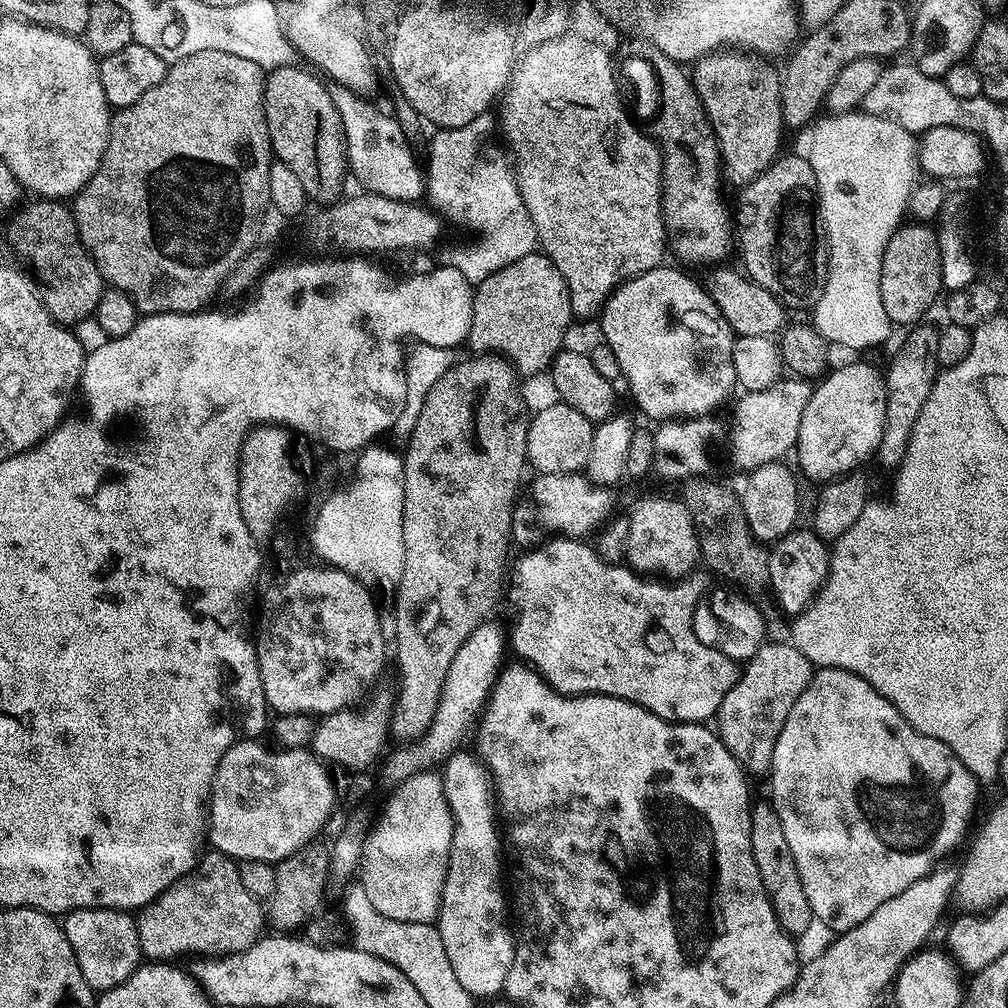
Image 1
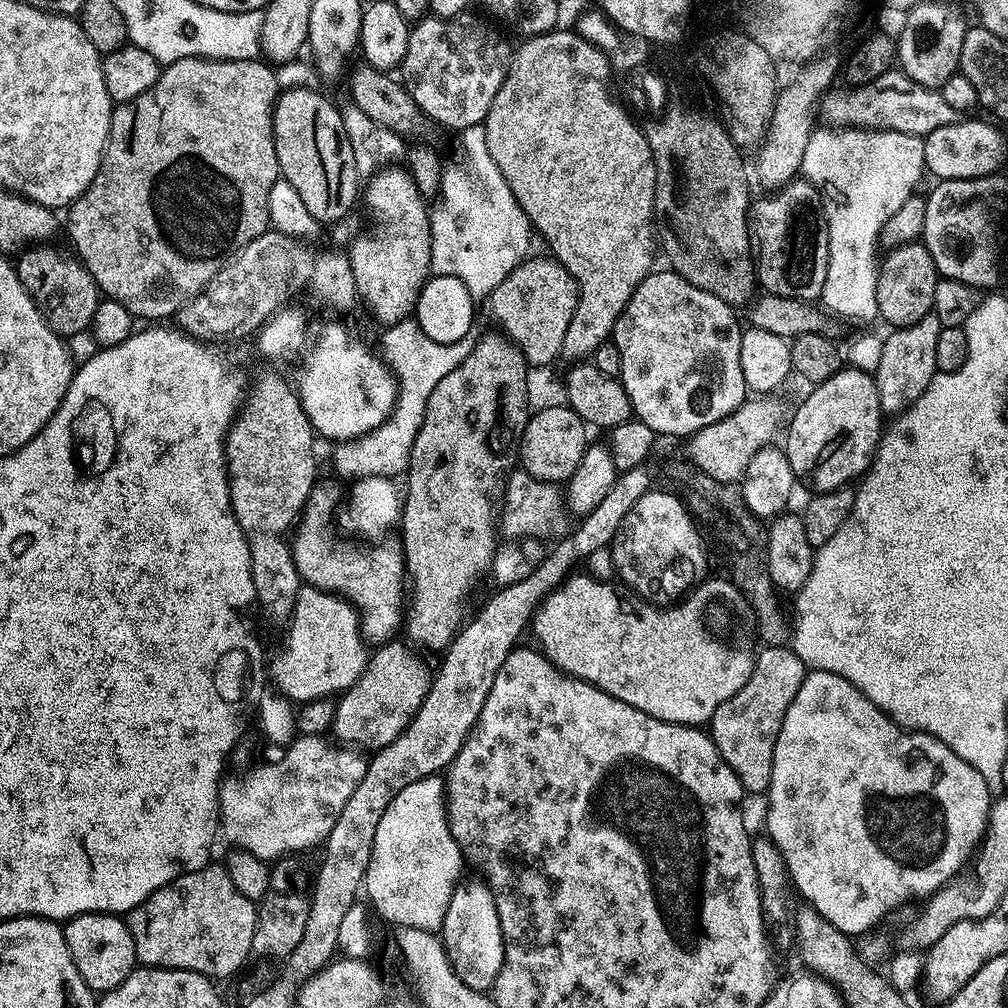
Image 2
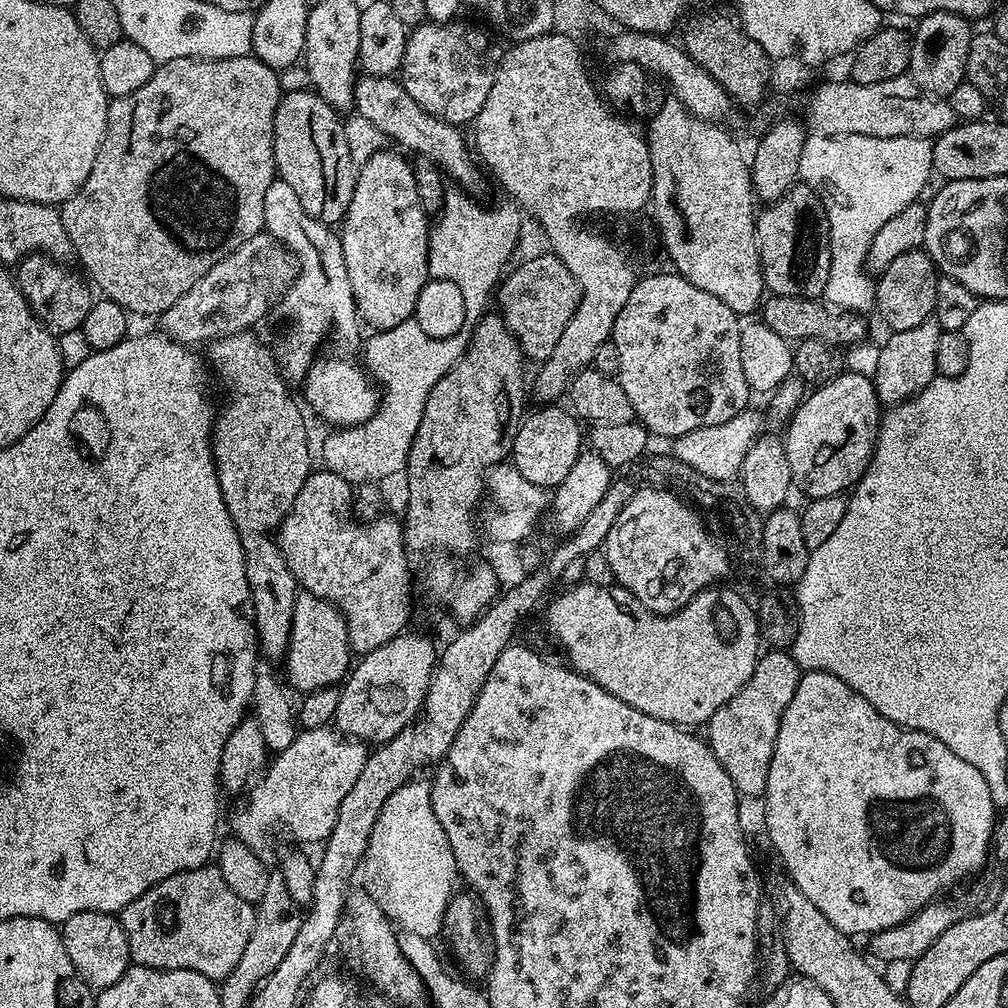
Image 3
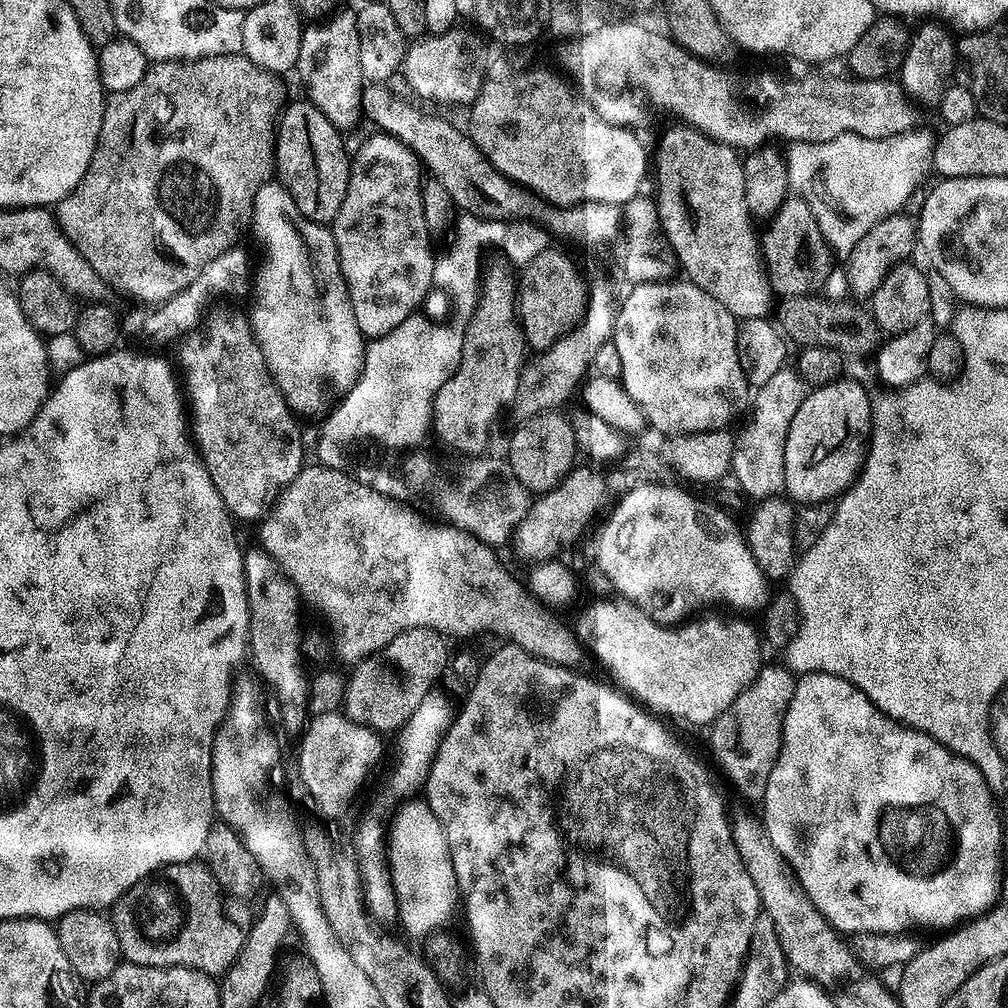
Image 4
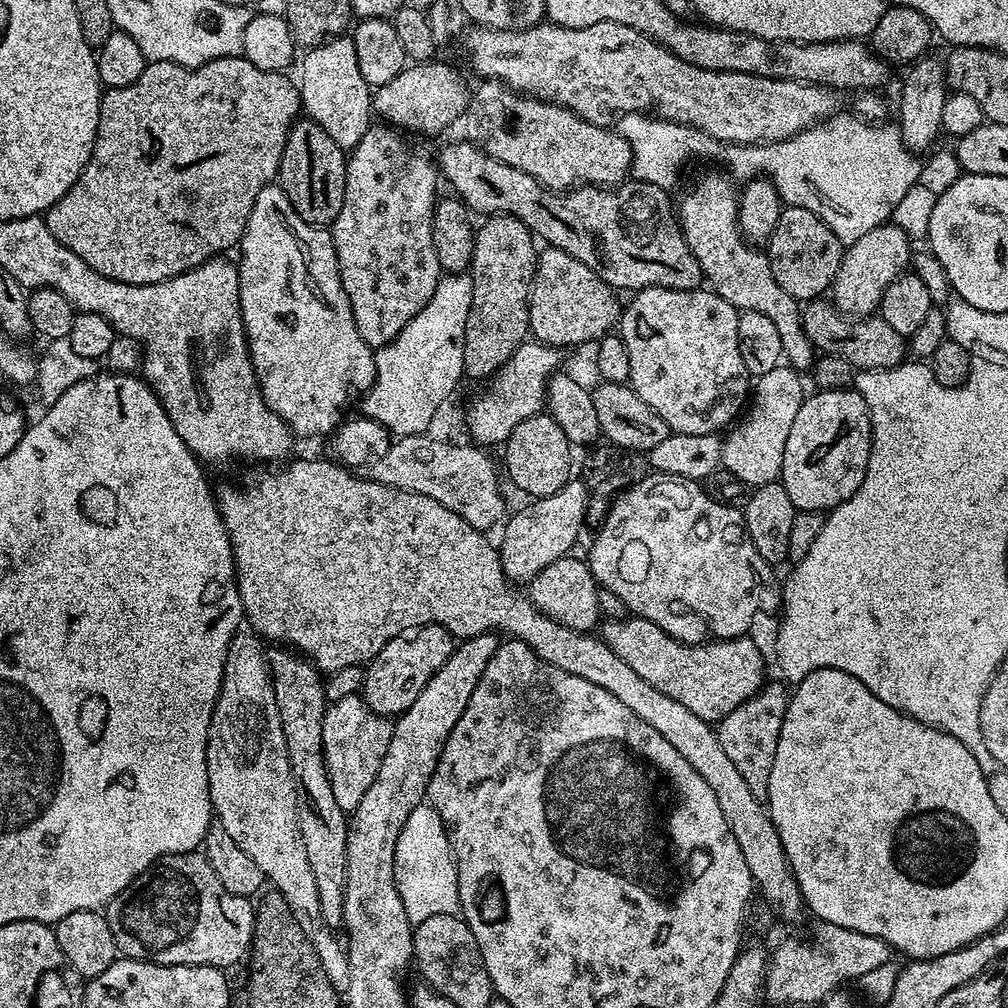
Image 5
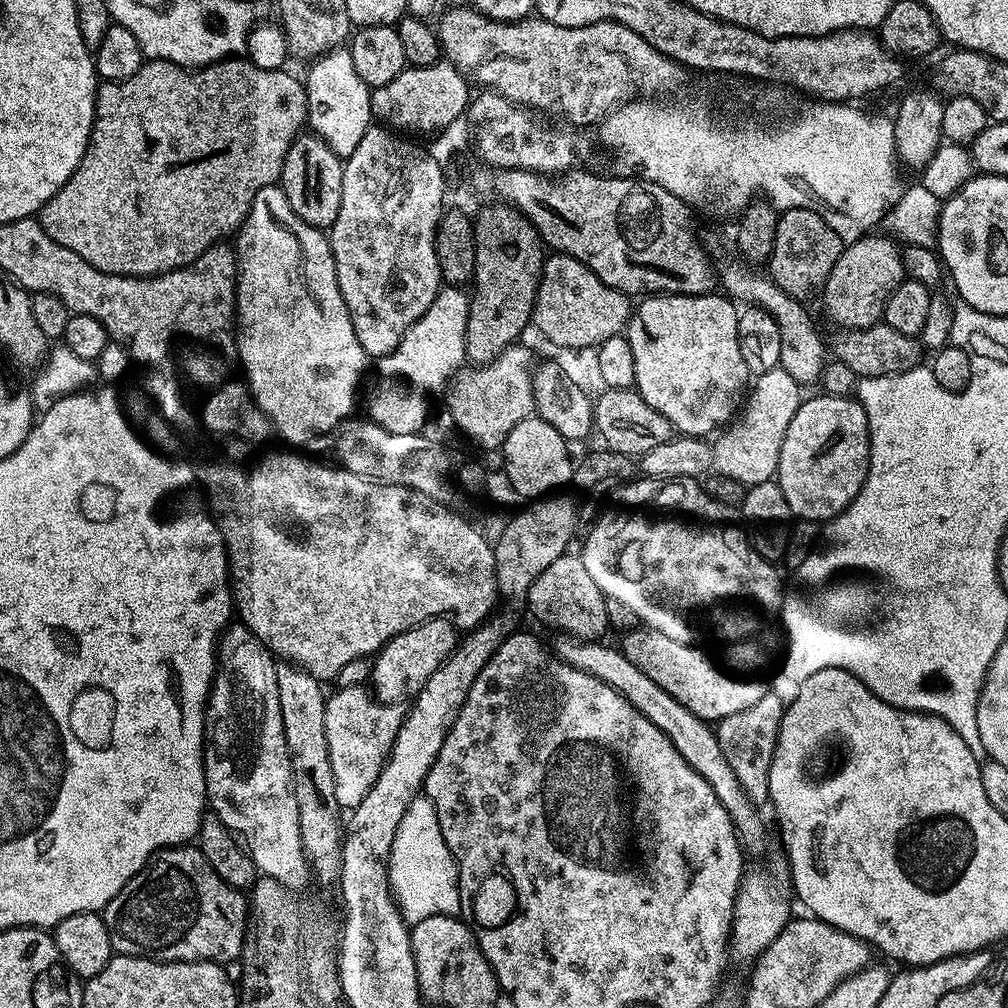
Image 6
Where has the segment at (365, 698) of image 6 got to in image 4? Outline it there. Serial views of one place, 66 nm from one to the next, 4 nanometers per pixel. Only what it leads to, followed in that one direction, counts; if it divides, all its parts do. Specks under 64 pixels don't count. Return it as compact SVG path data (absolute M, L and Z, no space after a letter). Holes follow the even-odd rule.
M343 711L312 716L300 743L300 774L321 810L336 816L348 808L364 779L384 752L381 733L354 721Z

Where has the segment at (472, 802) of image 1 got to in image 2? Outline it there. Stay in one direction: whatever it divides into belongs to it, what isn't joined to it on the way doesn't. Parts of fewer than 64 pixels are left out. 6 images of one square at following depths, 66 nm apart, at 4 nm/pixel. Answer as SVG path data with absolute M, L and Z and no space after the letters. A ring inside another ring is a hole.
M461 879L450 898L450 906L446 906L446 918L438 935L444 941L444 949L454 974L458 974L466 986L479 992L488 992L502 970L504 935L496 899L486 879Z

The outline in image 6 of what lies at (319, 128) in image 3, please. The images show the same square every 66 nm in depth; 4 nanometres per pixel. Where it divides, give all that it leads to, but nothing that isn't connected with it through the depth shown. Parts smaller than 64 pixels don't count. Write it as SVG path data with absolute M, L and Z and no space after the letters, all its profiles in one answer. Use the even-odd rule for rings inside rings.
M301 134L290 146L280 171L278 187L286 194L294 214L310 226L331 229L334 218L342 206L342 174L344 160L314 134ZM308 135L308 136L307 136Z

